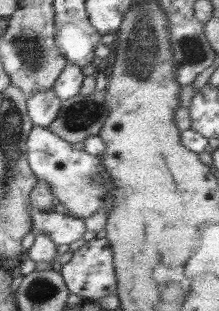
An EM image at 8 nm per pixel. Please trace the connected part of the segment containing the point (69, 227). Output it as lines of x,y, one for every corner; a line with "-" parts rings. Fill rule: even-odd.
41,209
34,212
34,234
36,236
45,233
51,235
57,245
71,245
87,233
85,218
76,218
63,213
44,213

